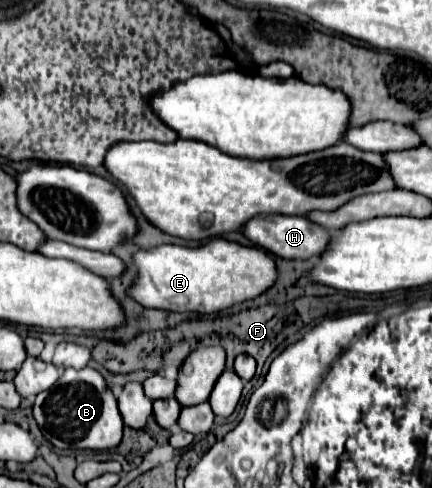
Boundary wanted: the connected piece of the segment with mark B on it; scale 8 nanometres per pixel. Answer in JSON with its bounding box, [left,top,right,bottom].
[34,367,124,449]

